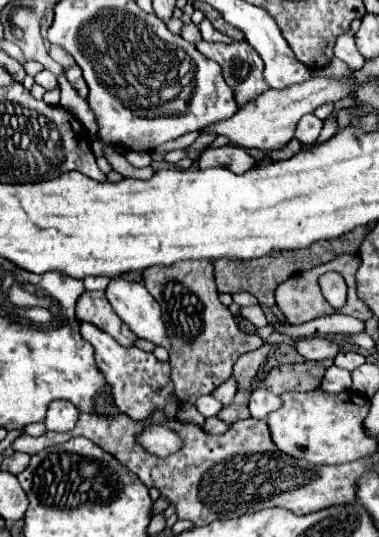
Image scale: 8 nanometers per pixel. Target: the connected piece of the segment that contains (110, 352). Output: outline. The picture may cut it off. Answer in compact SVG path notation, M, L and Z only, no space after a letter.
M81 323L81 337L93 345L97 369L105 375L107 383L111 385L111 393L119 411L131 415L133 419L147 419L155 409L163 409L167 397L175 393L169 379L167 361L161 363L155 359L153 353L145 353L137 347L125 349L119 343L115 343L111 335L107 335L105 331L101 331L91 323Z

